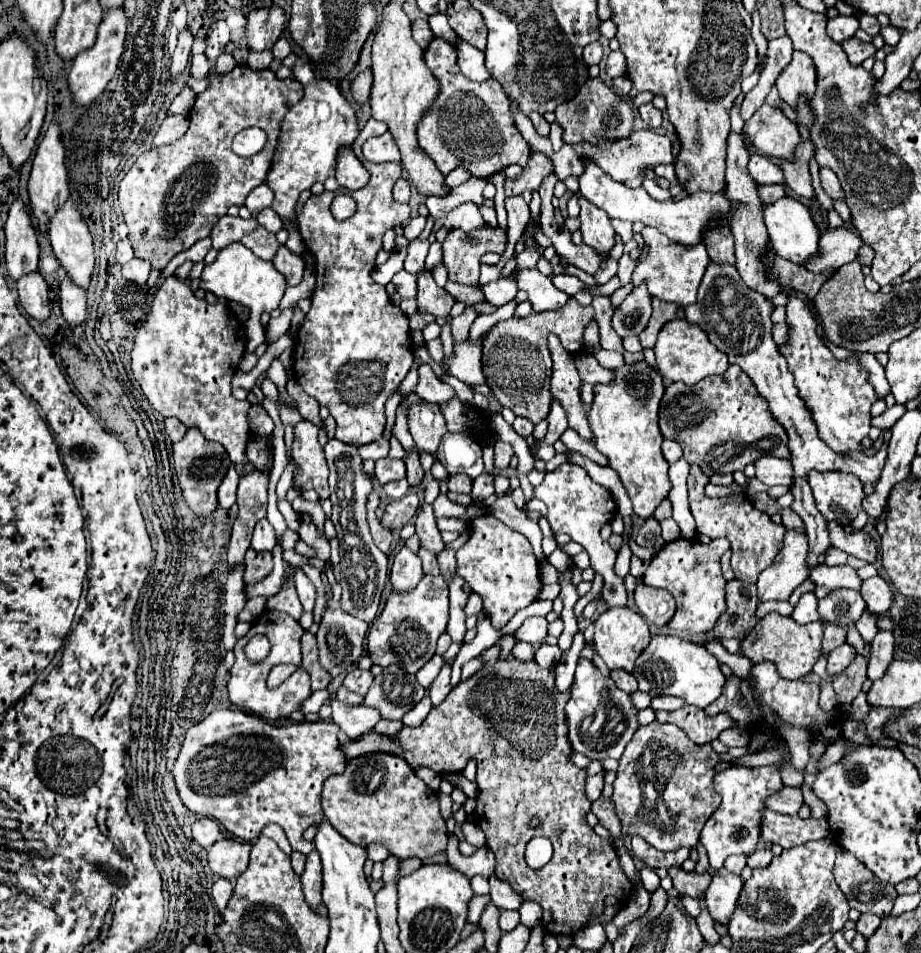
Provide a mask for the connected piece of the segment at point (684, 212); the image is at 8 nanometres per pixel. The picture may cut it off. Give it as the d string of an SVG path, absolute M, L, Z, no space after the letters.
M586 165L586 171L580 175L580 193L590 199L596 207L608 213L610 219L626 219L626 221L642 221L648 227L656 227L660 233L664 233L670 241L676 241L680 245L692 247L704 241L704 233L716 225L722 225L724 221L732 221L732 203L726 195L722 193L708 193L708 191L698 191L688 195L686 199L680 201L656 201L652 199L644 187L630 189L620 181L614 181L610 175L606 175L598 165Z

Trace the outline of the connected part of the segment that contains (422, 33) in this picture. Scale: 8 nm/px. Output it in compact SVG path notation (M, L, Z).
M416 19L416 21L412 23L412 37L422 49L428 47L433 40L434 35L432 31L430 31L426 19Z

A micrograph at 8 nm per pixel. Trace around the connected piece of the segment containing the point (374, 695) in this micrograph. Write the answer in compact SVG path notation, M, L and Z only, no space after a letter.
M390 665L382 675L374 677L374 683L366 693L366 705L376 709L382 719L400 721L424 697L424 693L426 689L418 685L414 675Z

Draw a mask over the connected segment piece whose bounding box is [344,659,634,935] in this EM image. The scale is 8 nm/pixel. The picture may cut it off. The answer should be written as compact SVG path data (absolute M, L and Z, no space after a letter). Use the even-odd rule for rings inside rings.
M488 661L474 677L454 687L438 707L432 707L420 727L404 727L396 739L364 733L360 739L344 745L348 759L370 751L390 751L402 755L412 767L430 767L436 773L460 773L468 759L474 757L478 761L476 825L486 835L486 847L496 855L494 875L510 883L524 901L536 901L542 905L542 927L552 935L574 935L586 927L592 917L604 915L604 899L608 895L624 903L634 887L622 871L618 853L610 839L598 837L586 823L586 815L590 813L590 801L584 795L586 771L568 761L572 751L564 717L564 705L568 699L570 691L558 693L554 687L554 669L542 669L536 661ZM532 817L540 819L538 827L530 827ZM538 835L552 841L554 855L542 869L532 869L526 865L524 851L526 843Z

